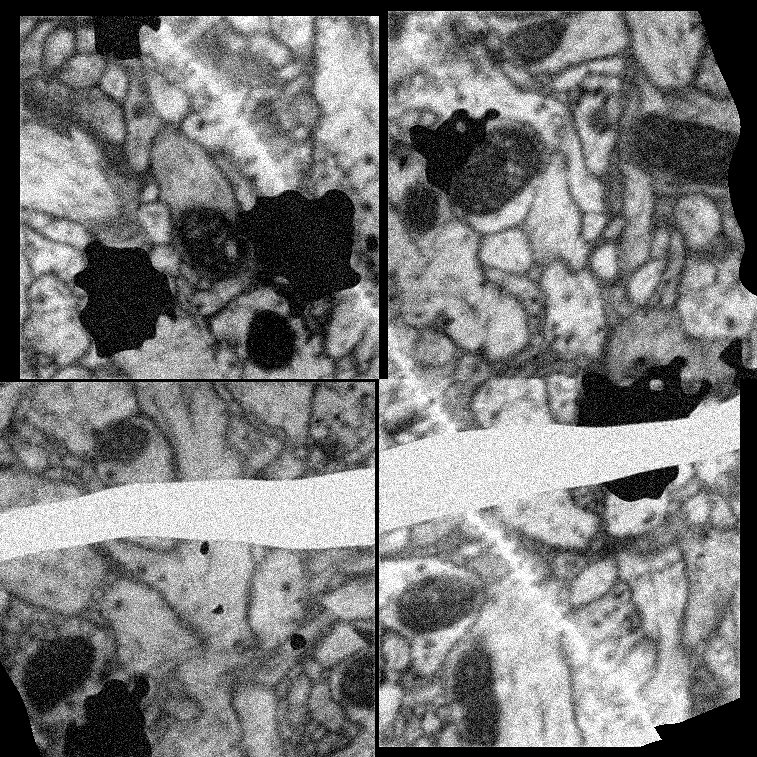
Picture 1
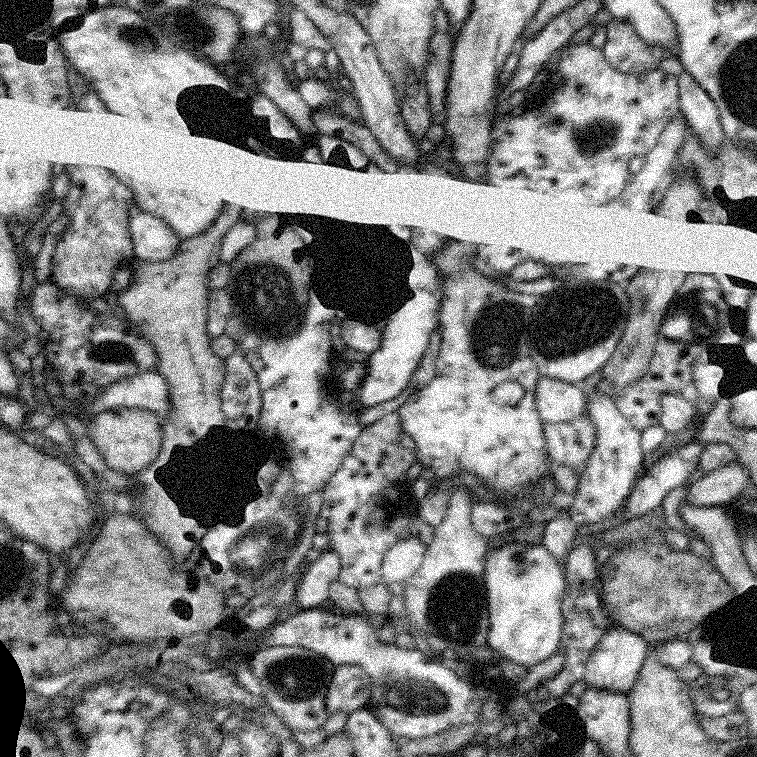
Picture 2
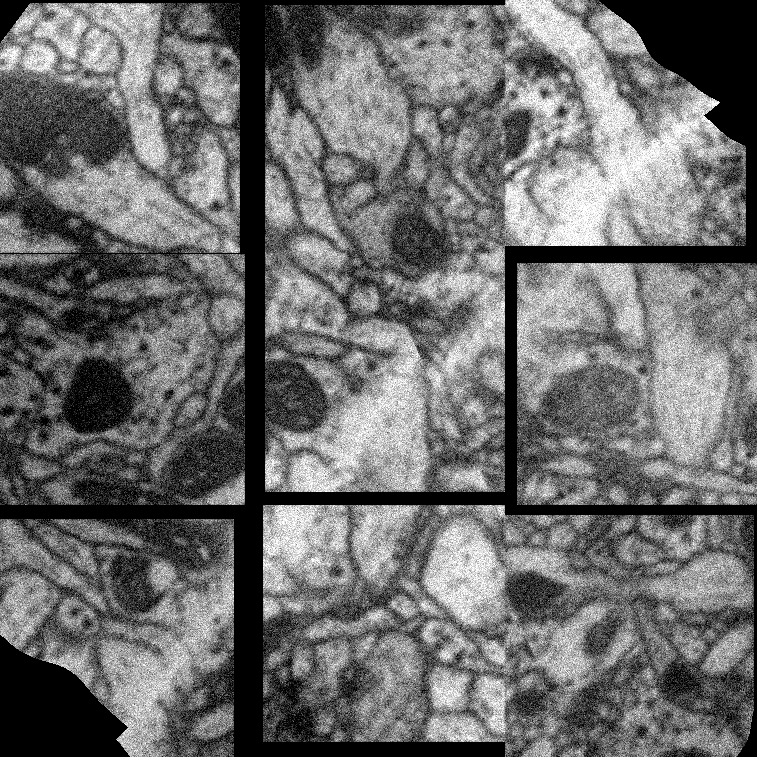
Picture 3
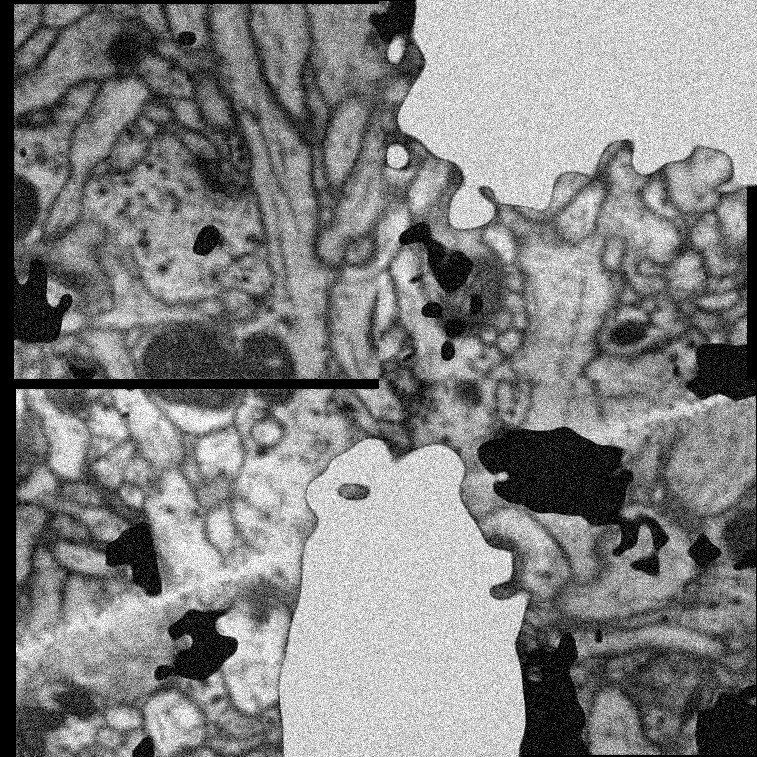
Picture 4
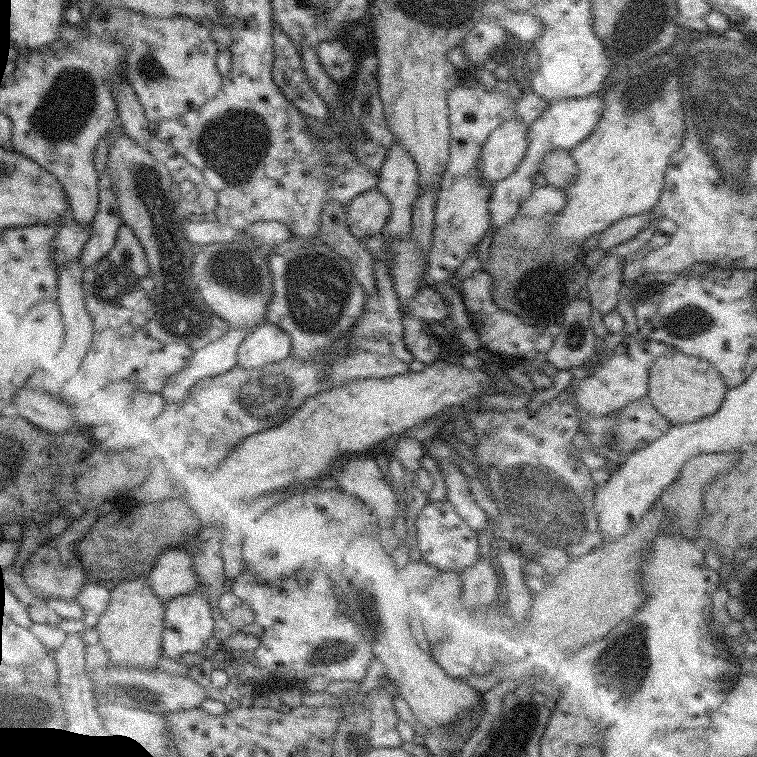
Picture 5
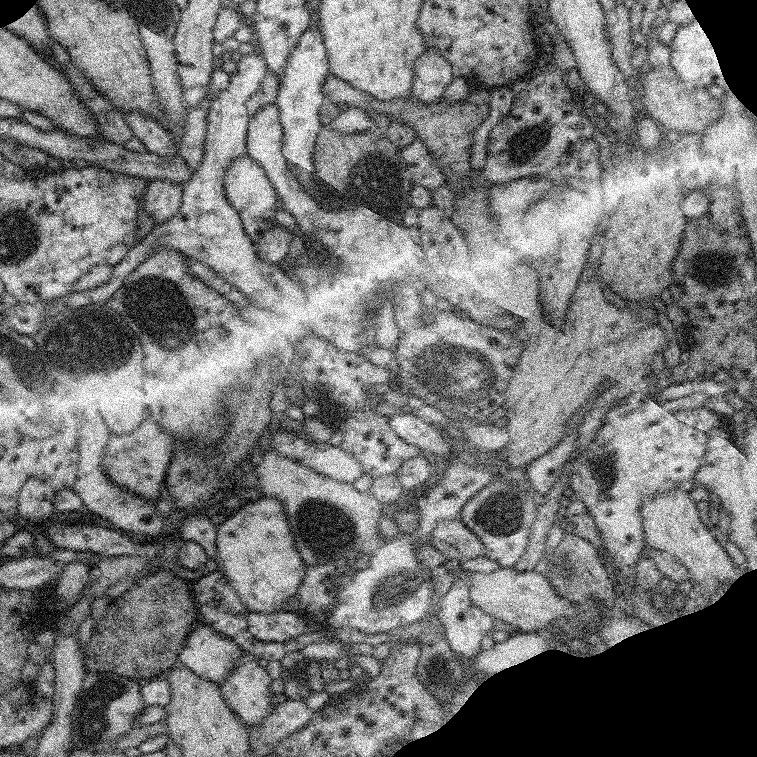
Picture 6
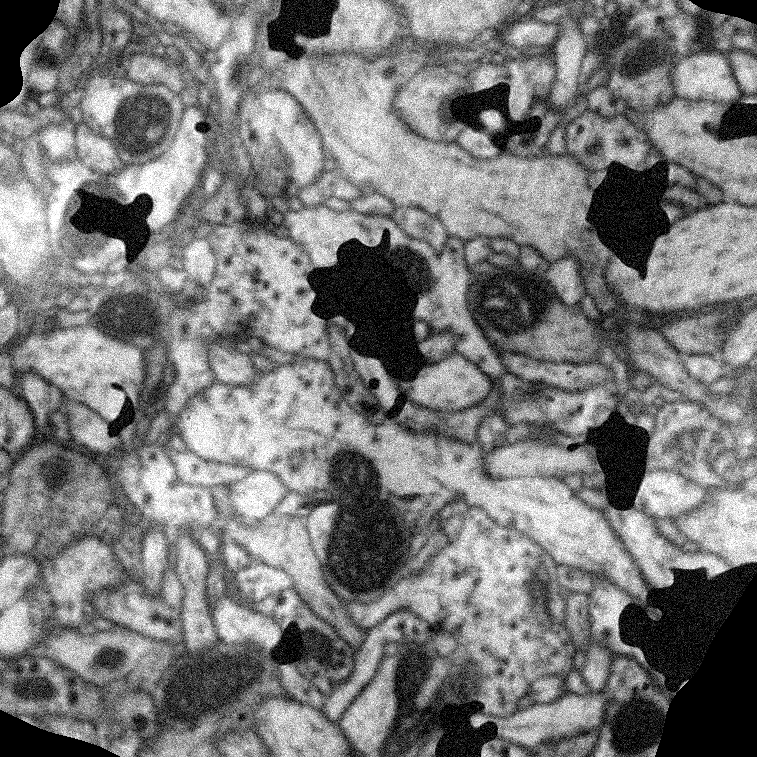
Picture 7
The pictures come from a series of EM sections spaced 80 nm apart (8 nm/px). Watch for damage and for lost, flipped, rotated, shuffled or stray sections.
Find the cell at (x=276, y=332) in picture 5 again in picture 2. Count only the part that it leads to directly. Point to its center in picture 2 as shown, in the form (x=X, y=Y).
(x=559, y=402)

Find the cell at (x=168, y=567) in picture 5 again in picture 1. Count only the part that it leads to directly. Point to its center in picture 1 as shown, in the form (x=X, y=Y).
(x=634, y=507)

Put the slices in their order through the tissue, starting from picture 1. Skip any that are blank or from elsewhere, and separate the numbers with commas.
1, 7, 4, 2, 6, 3, 5

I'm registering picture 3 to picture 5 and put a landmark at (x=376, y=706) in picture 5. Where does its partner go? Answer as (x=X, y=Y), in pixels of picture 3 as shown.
(x=664, y=641)

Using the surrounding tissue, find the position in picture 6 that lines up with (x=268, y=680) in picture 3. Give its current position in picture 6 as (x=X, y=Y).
(x=38, y=568)

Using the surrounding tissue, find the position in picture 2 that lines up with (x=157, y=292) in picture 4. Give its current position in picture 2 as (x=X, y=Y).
(x=610, y=197)

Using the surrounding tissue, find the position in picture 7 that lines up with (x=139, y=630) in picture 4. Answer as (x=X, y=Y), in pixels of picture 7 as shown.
(x=76, y=488)

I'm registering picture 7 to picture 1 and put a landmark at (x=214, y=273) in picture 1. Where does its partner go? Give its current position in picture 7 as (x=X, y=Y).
(x=494, y=285)

